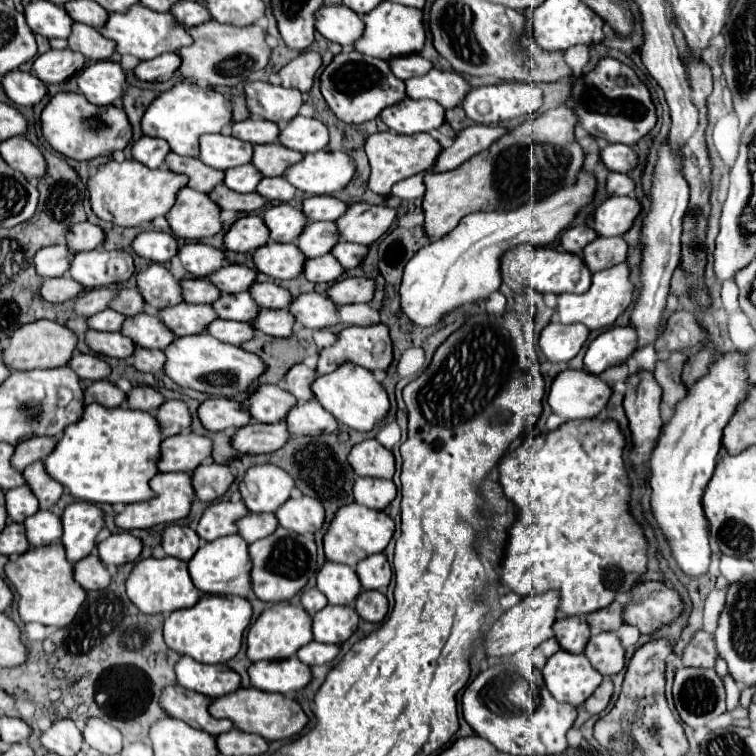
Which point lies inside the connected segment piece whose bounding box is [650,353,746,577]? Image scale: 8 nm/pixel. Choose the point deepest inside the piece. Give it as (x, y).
(684, 459)

